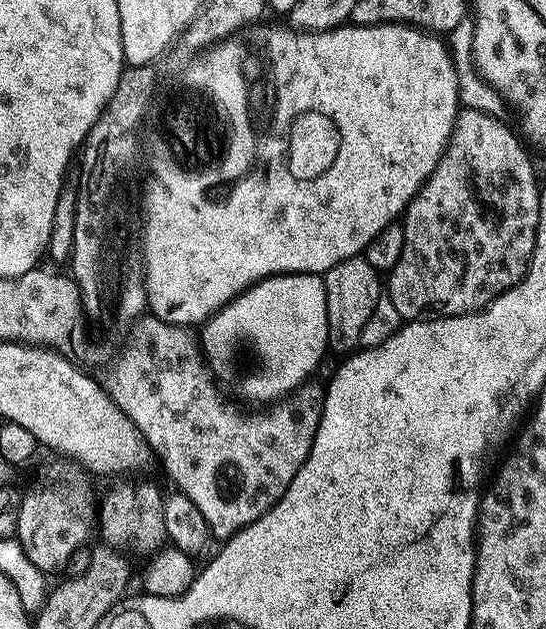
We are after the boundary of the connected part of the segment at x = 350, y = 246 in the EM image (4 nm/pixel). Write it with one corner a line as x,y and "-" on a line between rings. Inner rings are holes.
385,22
379,26
355,26
343,24
335,30
297,30
283,24
274,30
267,40
270,62
274,70
274,127
264,141
268,143
266,158
257,158
256,168
233,183
230,195
223,202
205,202
202,194
188,194
181,199
182,206
166,206
172,201
166,192
142,194
140,210
140,253
146,283
146,304
154,317
170,322
174,326
187,328
205,323
207,318
223,310
239,294
275,274
316,274
325,275
336,264
349,258
359,257
371,240
385,226
403,217
406,206
414,199
431,171
434,170
446,141
450,138
454,117
460,103
455,88
454,60
447,43
441,37
412,26
396,22

